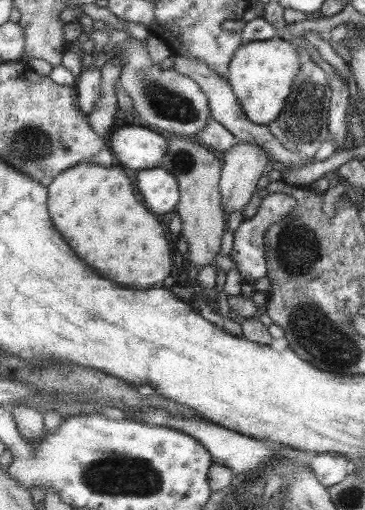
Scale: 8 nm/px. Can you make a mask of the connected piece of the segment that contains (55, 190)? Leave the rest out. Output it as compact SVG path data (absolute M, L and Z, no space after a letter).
M81 163L63 172L50 186L51 214L55 218L55 224L63 228L67 240L75 244L75 250L81 256L87 256L85 260L91 266L99 268L103 276L129 288L155 288L162 286L173 272L173 248L167 238L169 232L165 232L165 224L161 224L161 220L141 202L135 181L135 175L127 176L125 168Z

